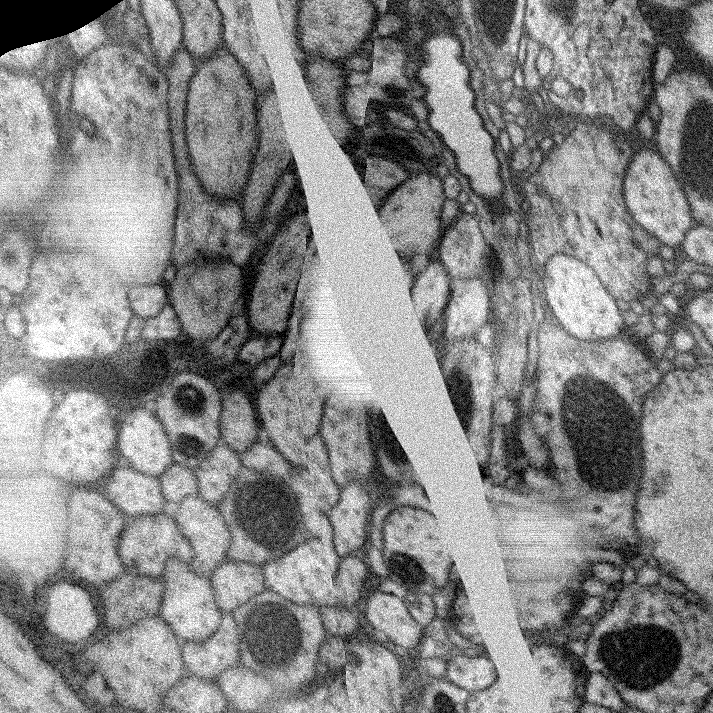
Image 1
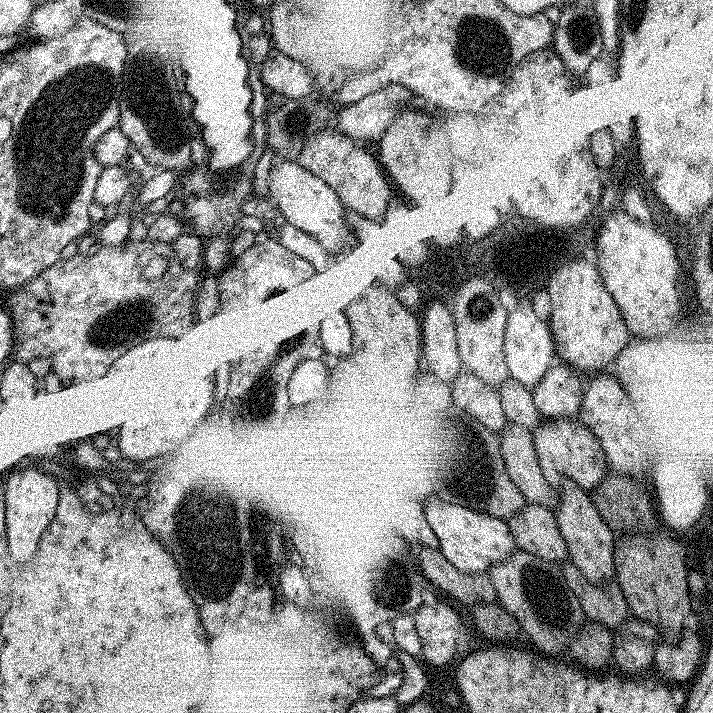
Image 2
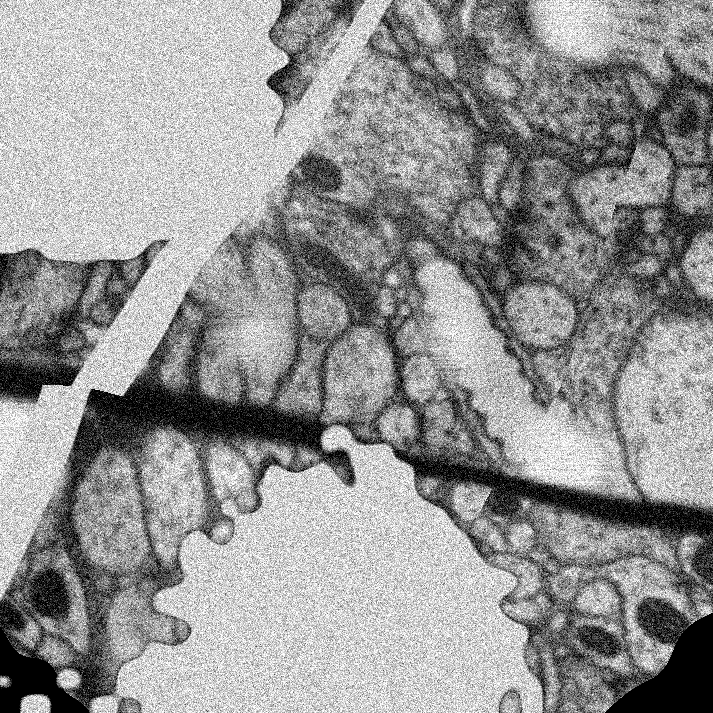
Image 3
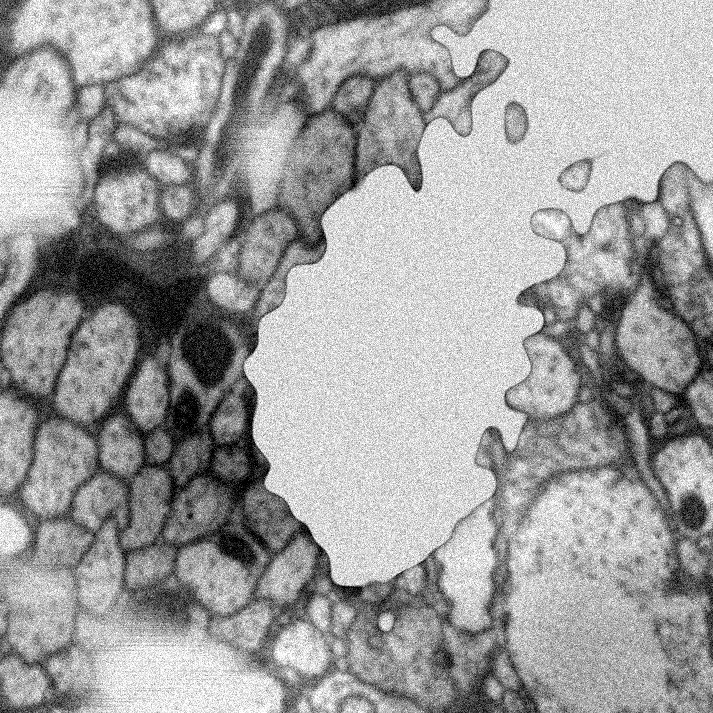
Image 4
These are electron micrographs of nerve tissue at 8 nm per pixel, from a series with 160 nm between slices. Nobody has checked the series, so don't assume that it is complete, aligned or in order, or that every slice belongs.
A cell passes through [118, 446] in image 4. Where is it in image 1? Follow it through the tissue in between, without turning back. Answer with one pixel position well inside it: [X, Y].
[137, 493]

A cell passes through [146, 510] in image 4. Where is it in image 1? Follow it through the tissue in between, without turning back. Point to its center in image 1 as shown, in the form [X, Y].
[202, 522]

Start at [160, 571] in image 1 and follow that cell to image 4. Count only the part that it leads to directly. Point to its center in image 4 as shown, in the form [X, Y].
[106, 497]

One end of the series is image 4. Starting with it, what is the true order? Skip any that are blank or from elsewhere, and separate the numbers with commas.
4, 3, 1, 2

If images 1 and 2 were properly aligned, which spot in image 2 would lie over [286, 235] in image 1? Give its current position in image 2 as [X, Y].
[335, 162]

